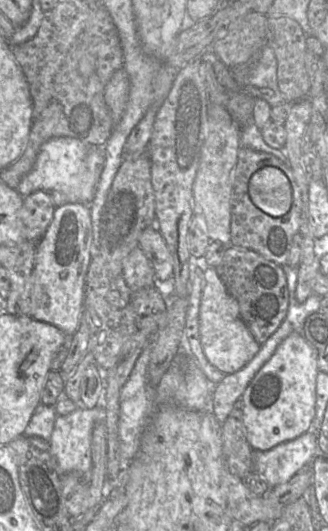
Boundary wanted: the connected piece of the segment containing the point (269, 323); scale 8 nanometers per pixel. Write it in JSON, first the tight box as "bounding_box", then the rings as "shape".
{"bounding_box":[215,246,290,345],"shape":[[[228,246],[215,270],[228,293],[237,301],[240,317],[259,345],[279,328],[290,303],[286,274],[281,265],[255,251]]]}

